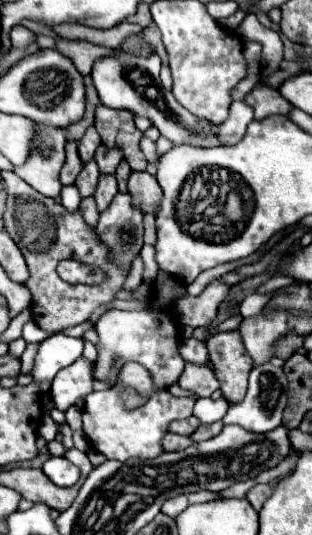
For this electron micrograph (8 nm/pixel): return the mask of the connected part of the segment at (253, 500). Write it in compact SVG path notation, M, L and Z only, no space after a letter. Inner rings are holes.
M256 484L256 486L246 494L246 500L254 506L254 510L260 510L262 504L270 498L270 494L272 494L270 484Z

